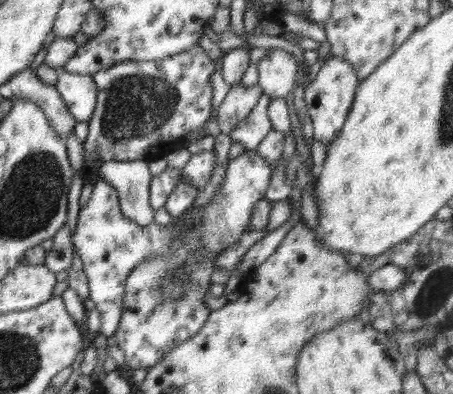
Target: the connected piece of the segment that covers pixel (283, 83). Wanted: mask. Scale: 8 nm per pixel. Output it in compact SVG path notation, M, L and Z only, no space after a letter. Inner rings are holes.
M273 48L272 53L268 53L257 64L258 86L263 90L263 95L270 99L284 99L288 94L293 93L298 87L296 73L298 72L298 62L290 53L283 49Z

